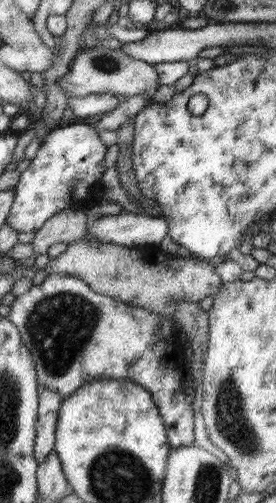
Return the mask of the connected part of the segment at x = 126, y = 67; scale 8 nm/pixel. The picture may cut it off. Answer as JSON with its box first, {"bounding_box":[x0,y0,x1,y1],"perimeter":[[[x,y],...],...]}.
{"bounding_box":[58,48,161,98],"perimeter":[[[84,48],[83,52],[76,55],[68,70],[68,74],[58,82],[64,89],[64,95],[84,97],[89,94],[108,93],[118,97],[132,97],[138,95],[151,98],[161,85],[159,72],[154,65],[136,60],[120,50],[107,48]]]}

